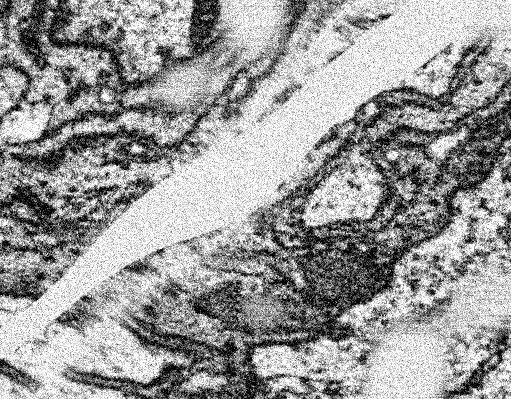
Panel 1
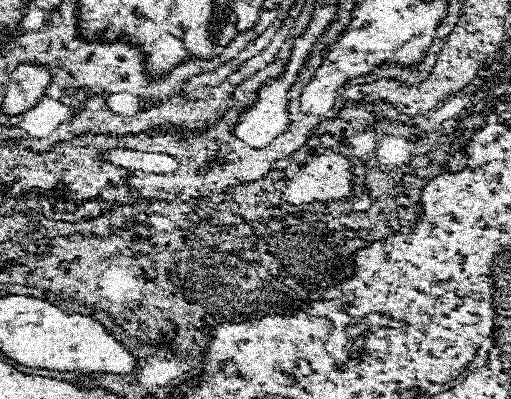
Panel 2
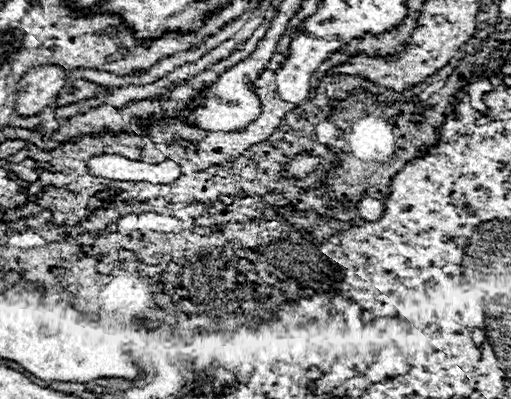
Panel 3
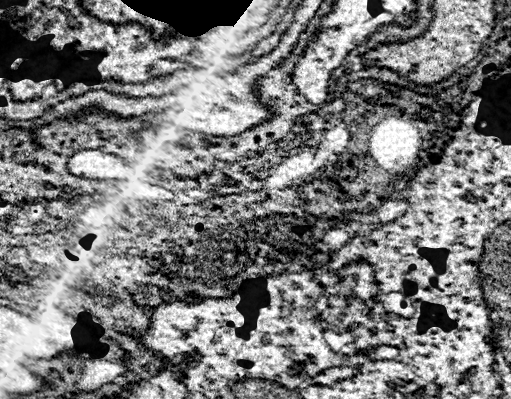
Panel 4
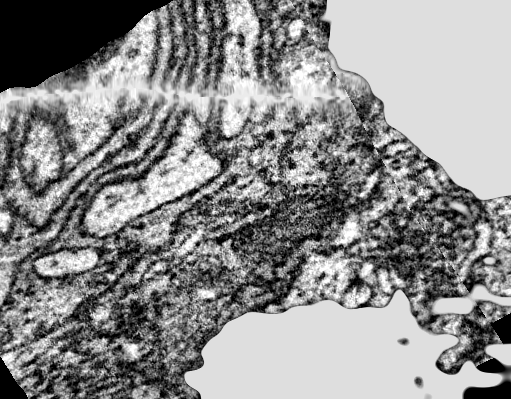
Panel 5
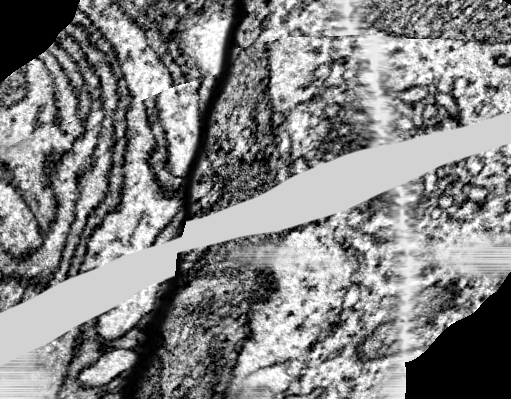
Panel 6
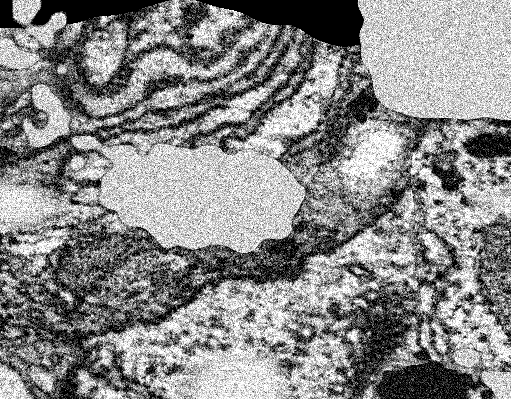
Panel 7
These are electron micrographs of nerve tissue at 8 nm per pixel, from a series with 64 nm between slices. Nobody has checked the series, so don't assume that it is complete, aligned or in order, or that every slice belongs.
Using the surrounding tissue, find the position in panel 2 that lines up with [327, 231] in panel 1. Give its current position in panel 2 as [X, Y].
[304, 215]

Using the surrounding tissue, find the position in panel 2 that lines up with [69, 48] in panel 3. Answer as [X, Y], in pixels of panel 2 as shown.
[89, 60]

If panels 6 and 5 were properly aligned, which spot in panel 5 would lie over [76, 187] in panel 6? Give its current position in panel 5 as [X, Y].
[111, 134]

